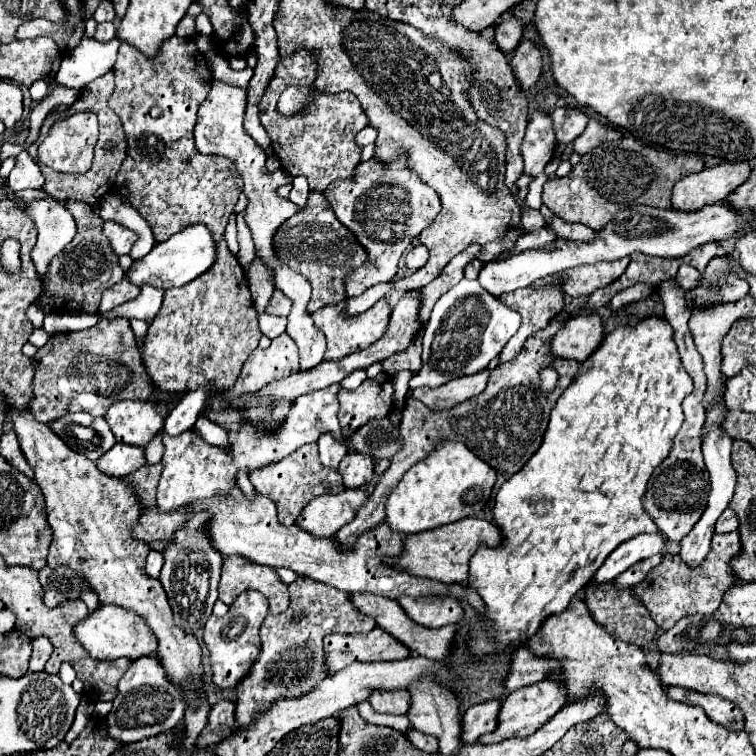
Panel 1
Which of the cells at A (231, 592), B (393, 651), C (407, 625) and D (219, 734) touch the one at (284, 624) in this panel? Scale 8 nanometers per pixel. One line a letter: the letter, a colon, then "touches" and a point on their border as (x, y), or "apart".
A: touches (288, 605)
B: touches (338, 633)
C: touches (360, 611)
D: touches (235, 716)

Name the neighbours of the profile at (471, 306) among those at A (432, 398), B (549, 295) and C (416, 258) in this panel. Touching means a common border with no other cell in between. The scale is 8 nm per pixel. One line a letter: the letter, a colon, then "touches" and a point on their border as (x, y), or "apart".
A: touches (449, 380)
B: touches (519, 324)
C: apart

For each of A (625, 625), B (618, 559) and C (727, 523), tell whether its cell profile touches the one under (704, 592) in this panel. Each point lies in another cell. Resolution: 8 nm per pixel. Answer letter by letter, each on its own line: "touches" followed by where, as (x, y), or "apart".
A: touches (644, 606)
B: touches (669, 554)
C: touches (725, 532)

